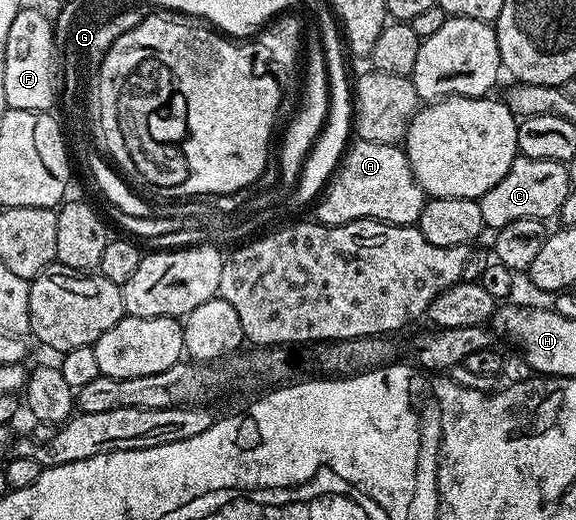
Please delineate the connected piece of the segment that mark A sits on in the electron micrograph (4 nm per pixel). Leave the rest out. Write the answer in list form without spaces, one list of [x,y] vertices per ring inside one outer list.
[[[354,140],[341,157],[316,202],[316,220],[323,225],[346,225],[352,221],[386,221],[388,225],[416,226],[427,194],[411,171],[401,145]]]

